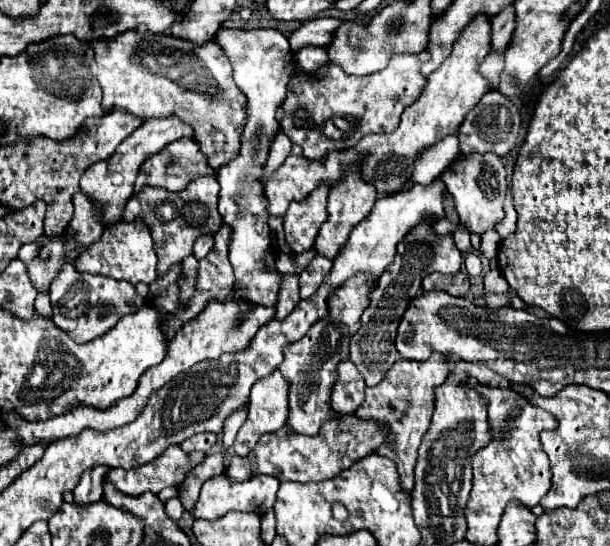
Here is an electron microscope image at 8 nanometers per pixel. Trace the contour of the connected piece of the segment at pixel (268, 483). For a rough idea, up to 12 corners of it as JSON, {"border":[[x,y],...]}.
{"border":[[227,474],[203,484],[191,516],[217,520],[227,512],[273,508],[279,482]]}

